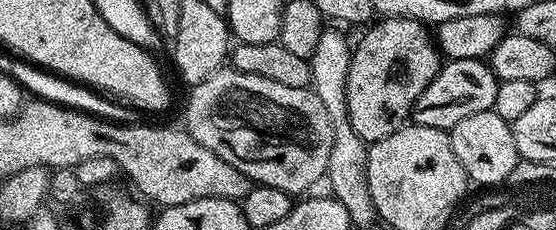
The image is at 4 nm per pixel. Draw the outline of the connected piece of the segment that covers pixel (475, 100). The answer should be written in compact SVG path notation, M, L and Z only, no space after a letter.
M484 59L444 61L439 67L437 76L429 80L425 92L417 96L411 109L410 121L417 126L450 132L457 123L465 120L465 116L473 116L477 112L492 109L497 100L499 84L499 79Z

